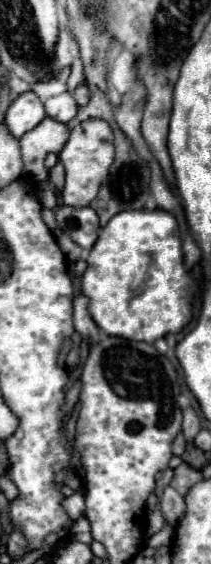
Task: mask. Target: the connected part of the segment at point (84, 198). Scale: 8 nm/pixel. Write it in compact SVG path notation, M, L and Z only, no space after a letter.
M87 119L81 121L73 131L59 155L65 165L65 187L63 187L63 203L67 207L89 207L89 203L99 193L101 183L107 179L111 163L115 161L115 145L113 145L113 129L105 119Z

